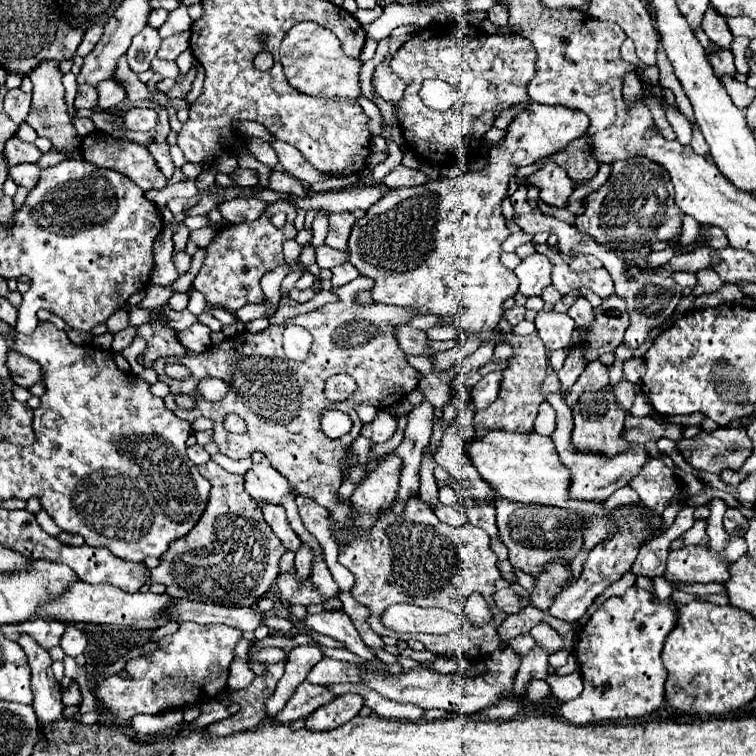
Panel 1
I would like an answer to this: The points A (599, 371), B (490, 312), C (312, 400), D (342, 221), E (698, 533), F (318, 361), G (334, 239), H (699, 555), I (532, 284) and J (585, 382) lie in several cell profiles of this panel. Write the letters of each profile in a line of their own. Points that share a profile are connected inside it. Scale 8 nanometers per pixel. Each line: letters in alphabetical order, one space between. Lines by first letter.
A J
B
C F
D G
E
H
I

